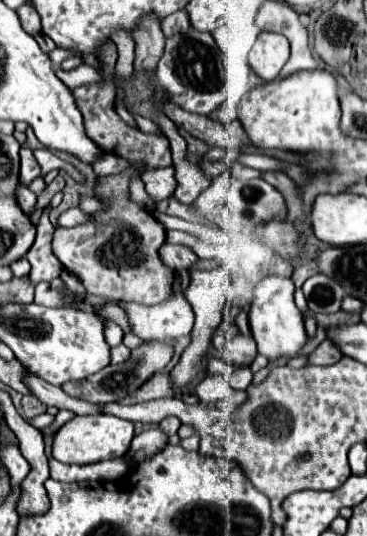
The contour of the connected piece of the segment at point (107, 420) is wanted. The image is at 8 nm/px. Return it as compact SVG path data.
M77 415L67 421L55 435L53 457L61 463L89 465L91 461L107 461L107 457L123 457L135 437L135 425L115 415Z

